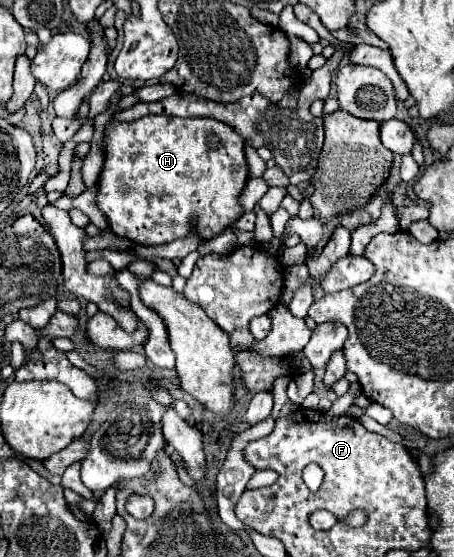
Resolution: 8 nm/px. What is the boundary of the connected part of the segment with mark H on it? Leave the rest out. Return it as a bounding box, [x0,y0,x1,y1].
[97,116,249,246]

